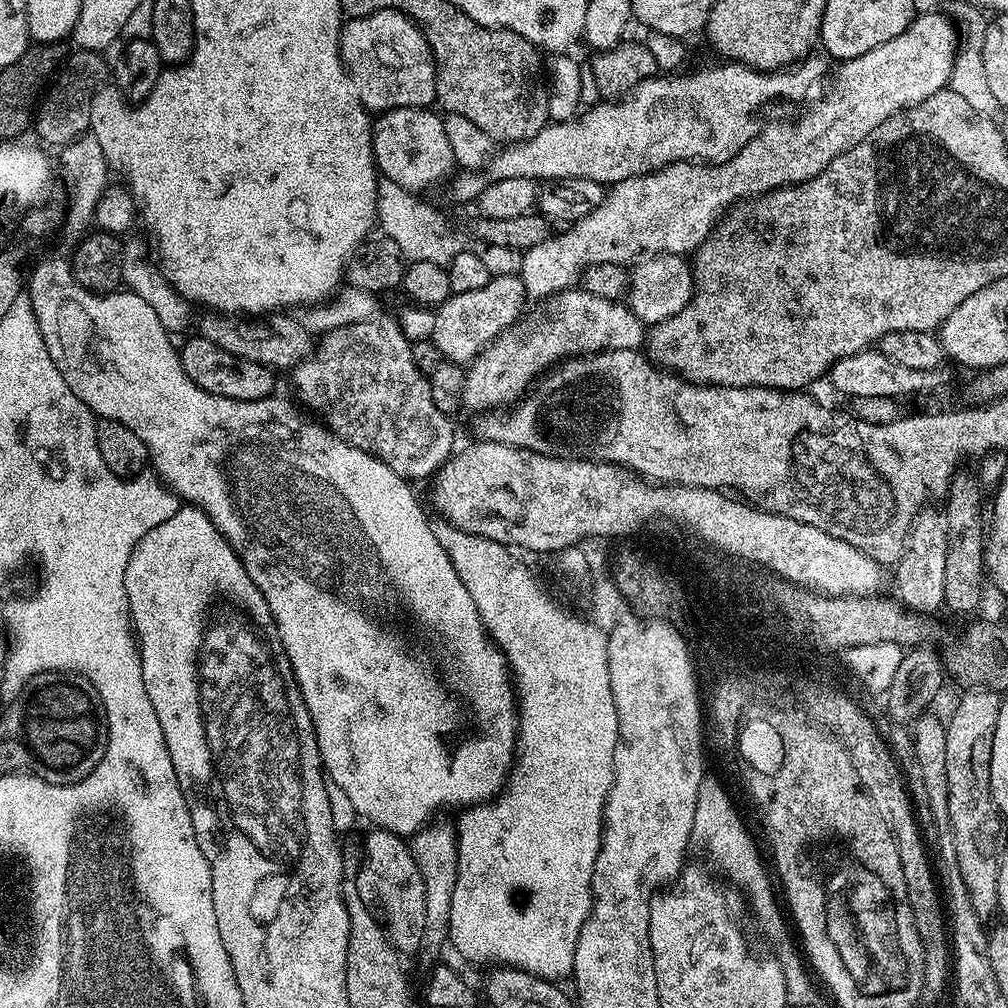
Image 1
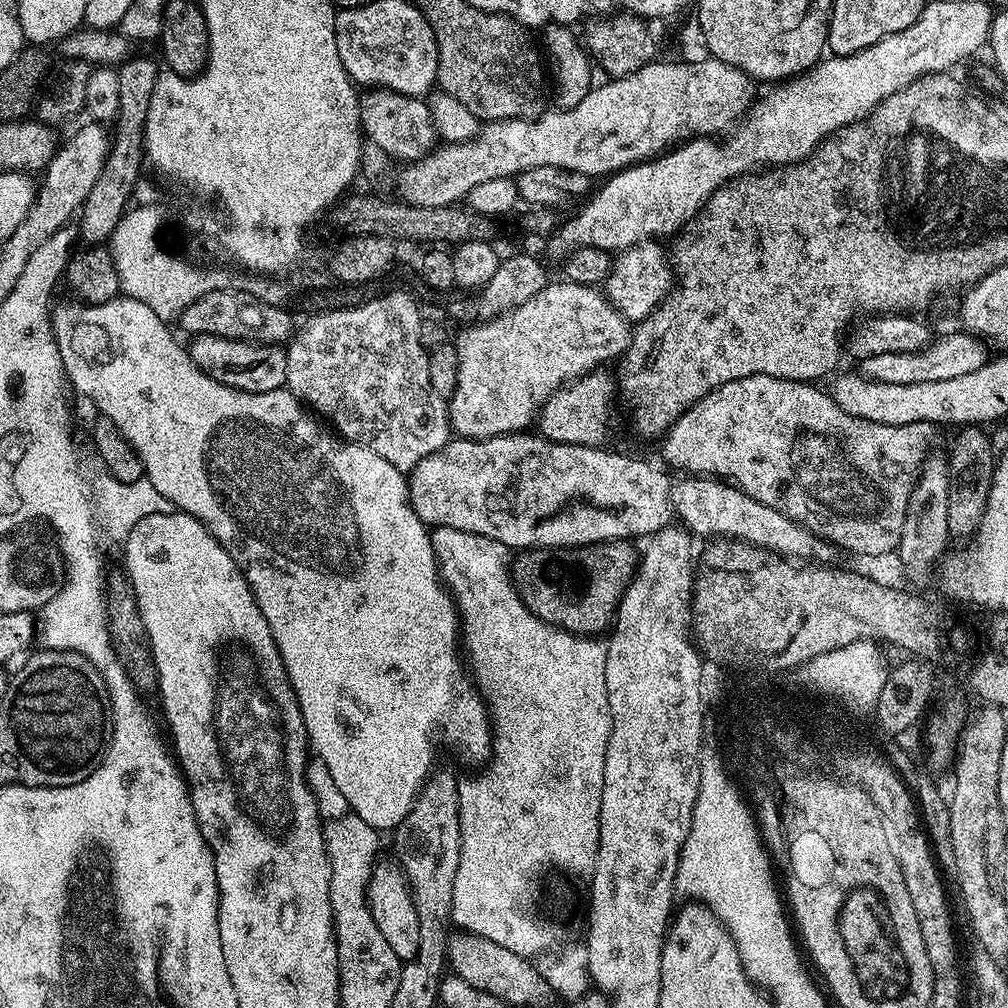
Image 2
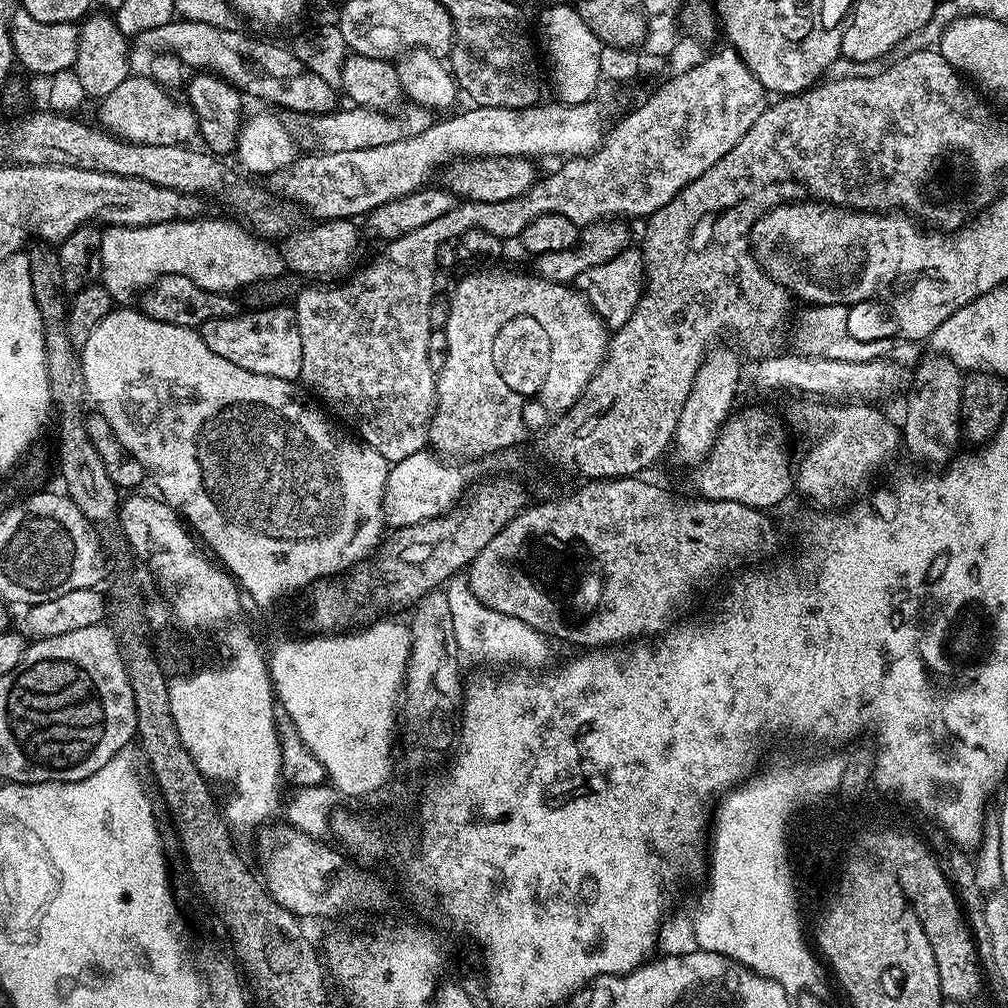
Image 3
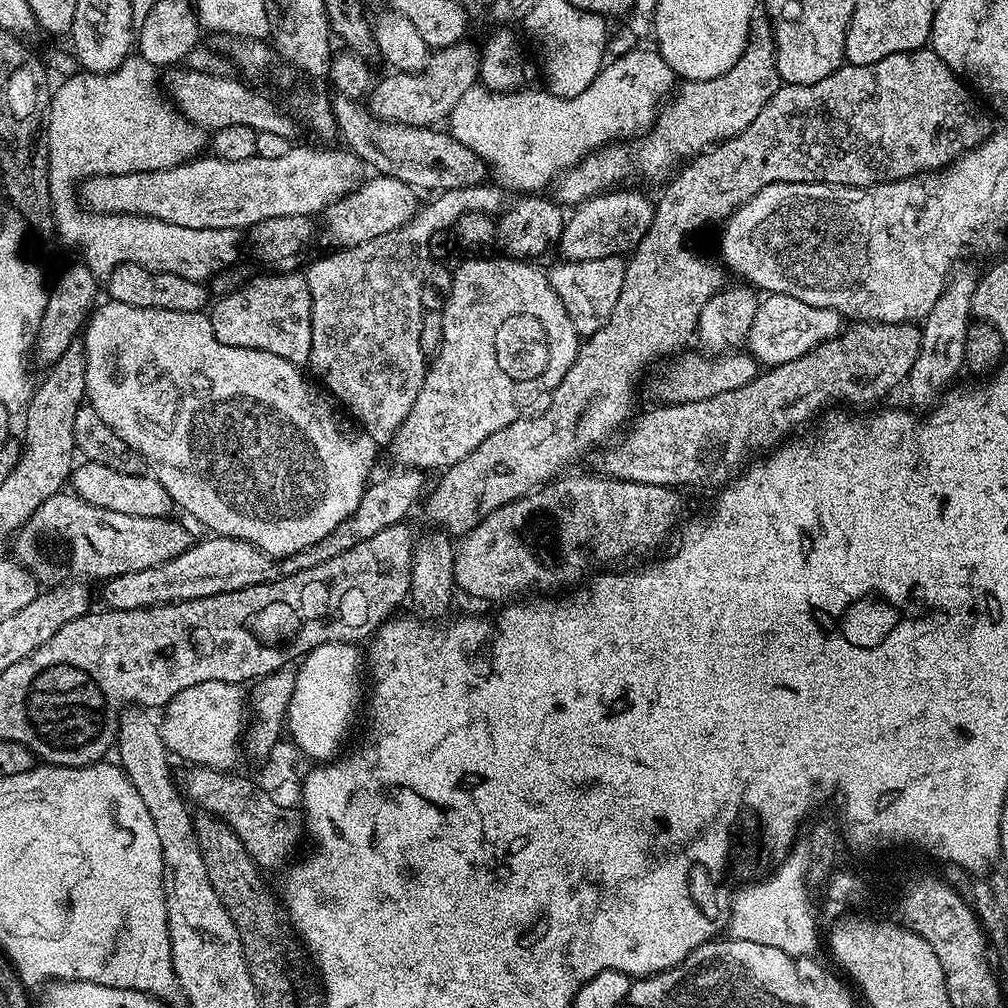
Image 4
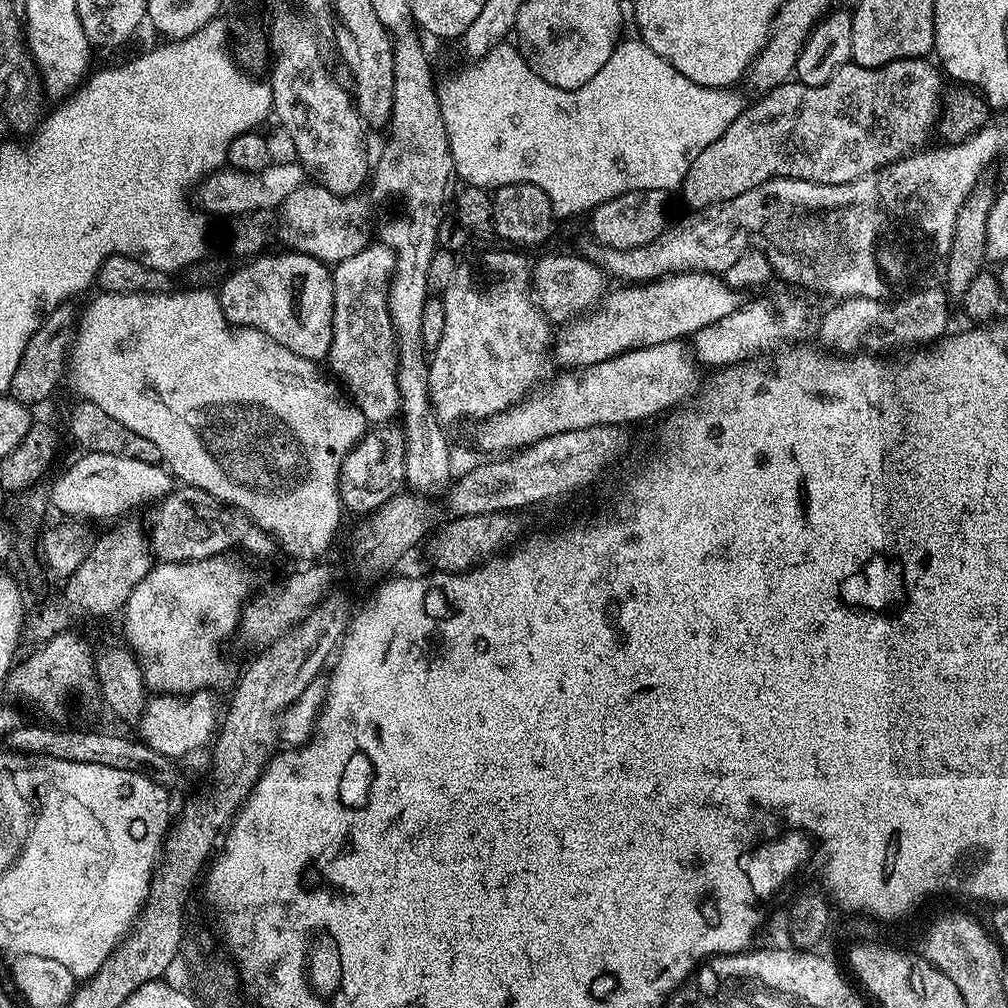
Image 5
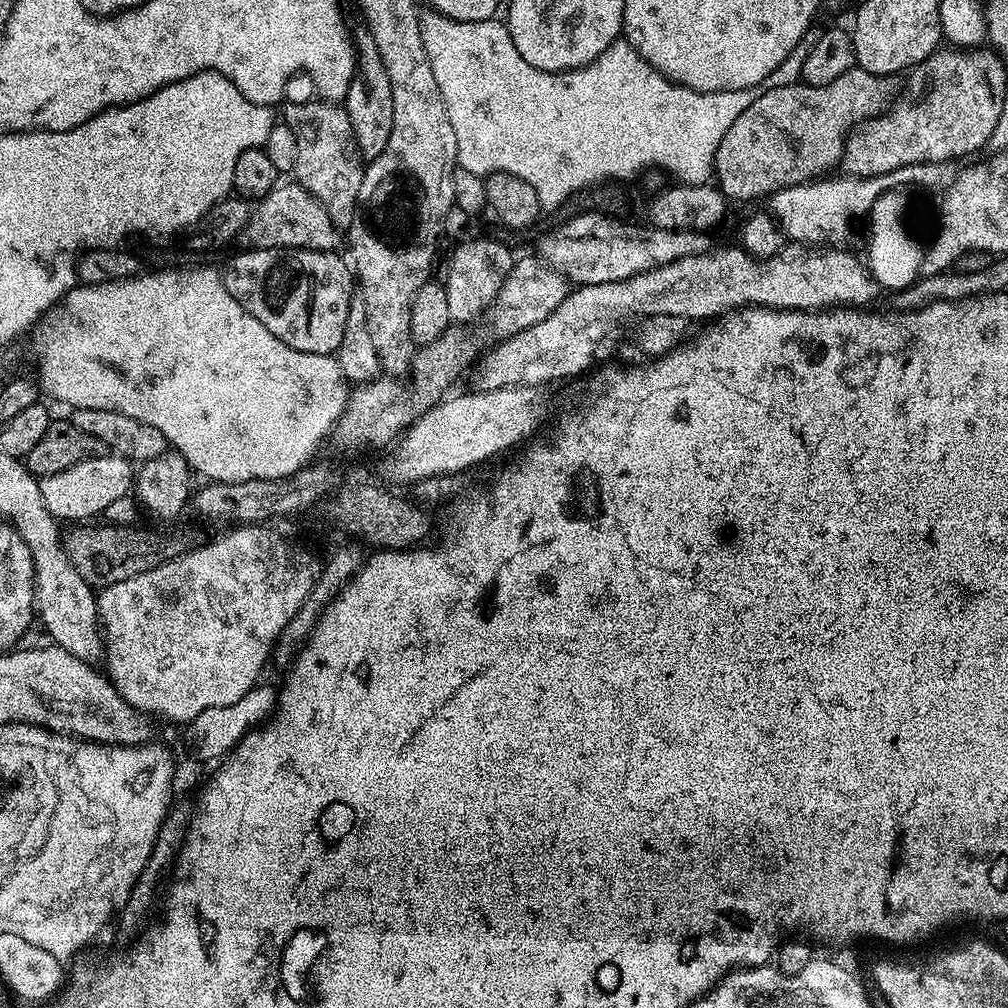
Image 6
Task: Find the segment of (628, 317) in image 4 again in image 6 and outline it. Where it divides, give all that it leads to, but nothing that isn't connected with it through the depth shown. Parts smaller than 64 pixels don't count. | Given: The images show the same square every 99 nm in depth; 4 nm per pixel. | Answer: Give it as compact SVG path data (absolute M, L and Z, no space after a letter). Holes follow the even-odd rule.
M853 66L850 70L846 70L846 74L842 74L842 78L834 78L834 82L826 82L826 86L810 86L803 82L797 82L777 88L765 87L763 94L752 105L746 106L746 110L742 110L742 114L738 114L734 126L730 126L730 130L726 130L726 138L722 138L714 161L715 187L719 188L729 201L735 202L735 200L756 200L759 196L768 198L771 197L773 192L789 188L791 184L806 184L817 179L816 163L819 160L826 159L828 152L832 152L833 161L838 162L844 155L844 144L848 141L848 135L852 133L852 129L861 124L863 120L867 120L871 116L878 116L881 112L888 110L888 107L898 95L898 84L896 88L896 82L898 82L896 76L875 76L866 70L862 70L859 66Z

